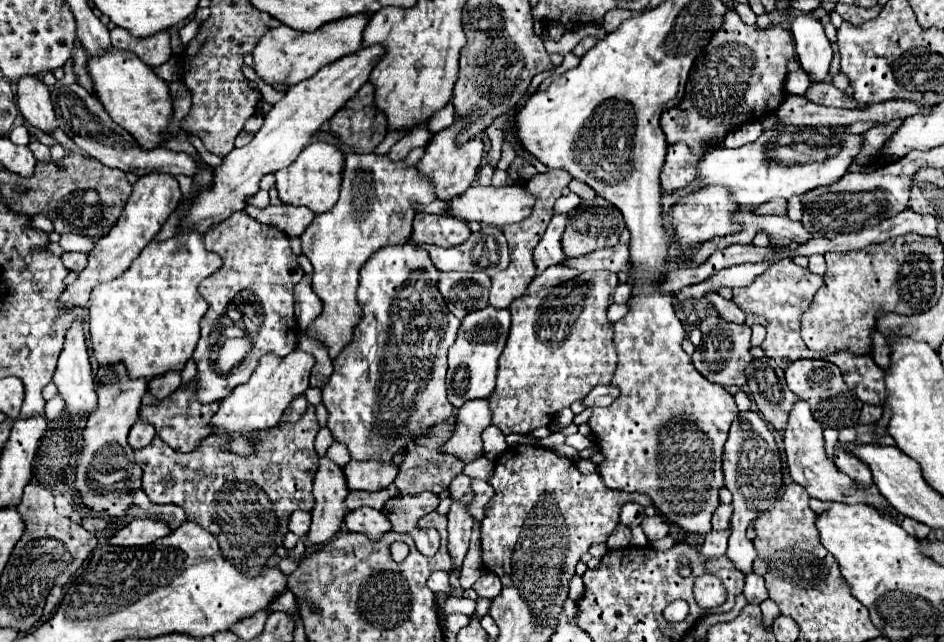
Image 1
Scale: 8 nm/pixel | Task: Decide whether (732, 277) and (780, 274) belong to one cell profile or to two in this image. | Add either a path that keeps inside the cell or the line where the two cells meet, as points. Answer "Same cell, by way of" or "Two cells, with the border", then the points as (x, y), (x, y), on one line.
Two cells, with the border (732, 289), (747, 287), (749, 284), (752, 284), (752, 281), (758, 275), (761, 275), (761, 272), (764, 272), (769, 266), (771, 266), (772, 263)

